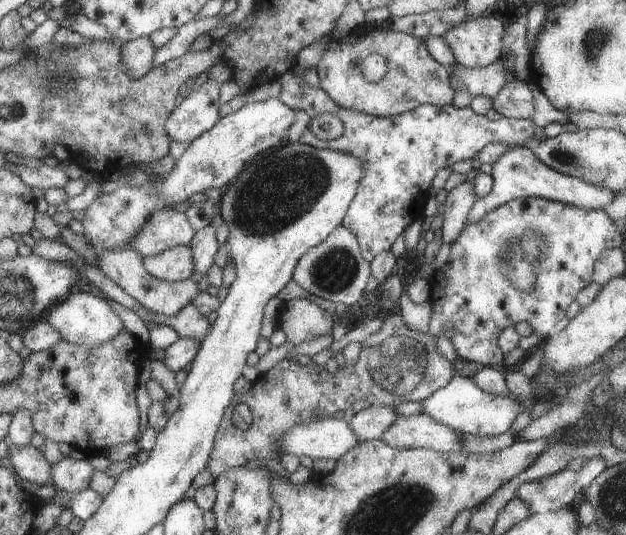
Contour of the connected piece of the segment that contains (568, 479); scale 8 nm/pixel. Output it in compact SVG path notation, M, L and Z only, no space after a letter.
M602 457L590 458L581 471L560 472L523 482L514 498L521 498L530 506L531 514L544 514L571 507L571 502L607 467Z

